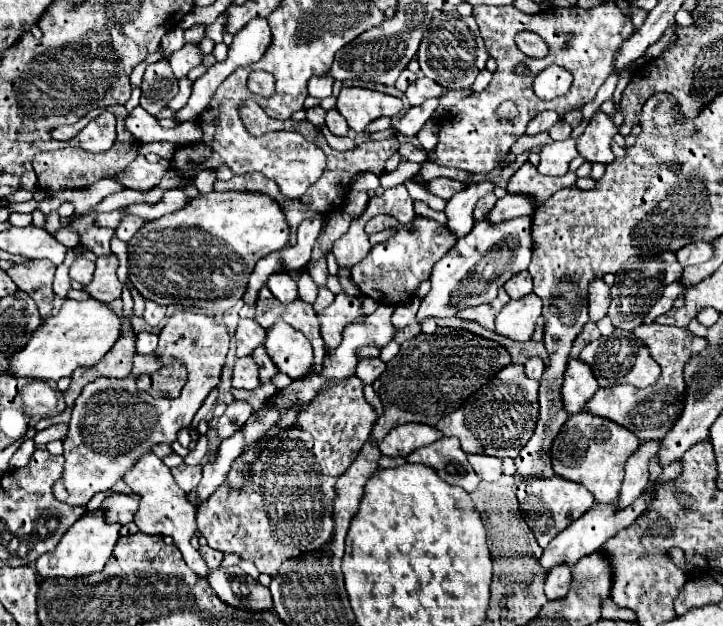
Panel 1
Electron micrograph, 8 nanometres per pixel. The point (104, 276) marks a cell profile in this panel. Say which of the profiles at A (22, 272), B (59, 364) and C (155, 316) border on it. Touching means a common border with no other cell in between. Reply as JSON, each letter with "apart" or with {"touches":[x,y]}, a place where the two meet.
{"A":"apart","B":{"touches":[99,301]},"C":"apart"}

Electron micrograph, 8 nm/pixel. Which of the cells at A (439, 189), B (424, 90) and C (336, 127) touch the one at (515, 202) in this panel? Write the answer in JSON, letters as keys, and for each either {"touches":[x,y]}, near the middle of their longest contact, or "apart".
{"A":"apart","B":"apart","C":"apart"}

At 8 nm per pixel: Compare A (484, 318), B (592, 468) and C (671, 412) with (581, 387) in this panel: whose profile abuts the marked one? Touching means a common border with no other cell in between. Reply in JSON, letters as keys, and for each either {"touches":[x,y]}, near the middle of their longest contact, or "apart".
{"A":"apart","B":{"touches":[577,412]},"C":{"touches":[590,397]}}

